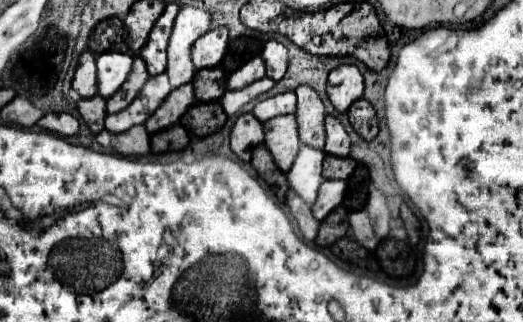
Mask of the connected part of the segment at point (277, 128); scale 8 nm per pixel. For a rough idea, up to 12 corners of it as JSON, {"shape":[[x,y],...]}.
{"shape":[[294,116],[264,122],[264,144],[286,174],[300,150]]}

